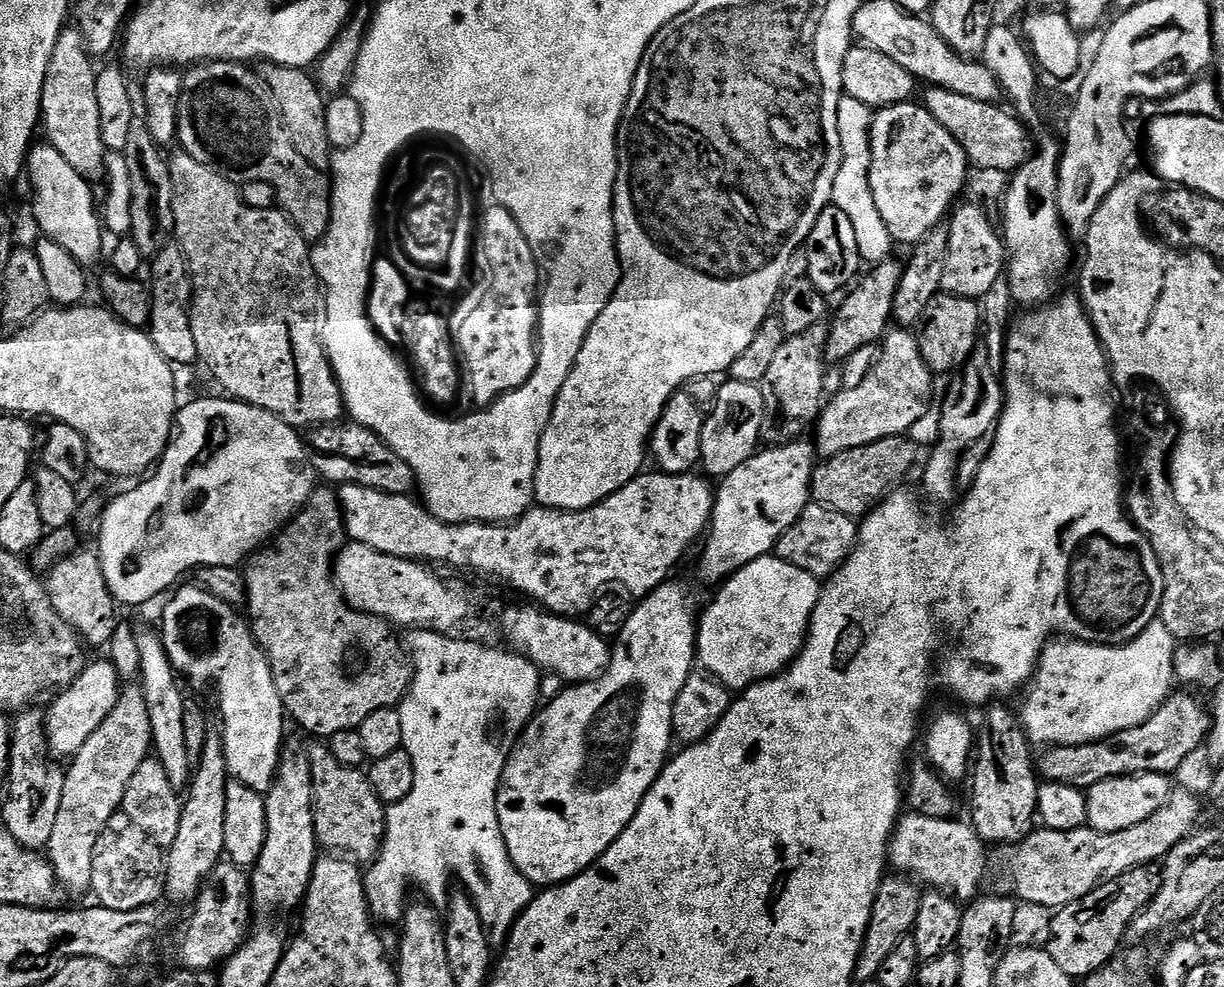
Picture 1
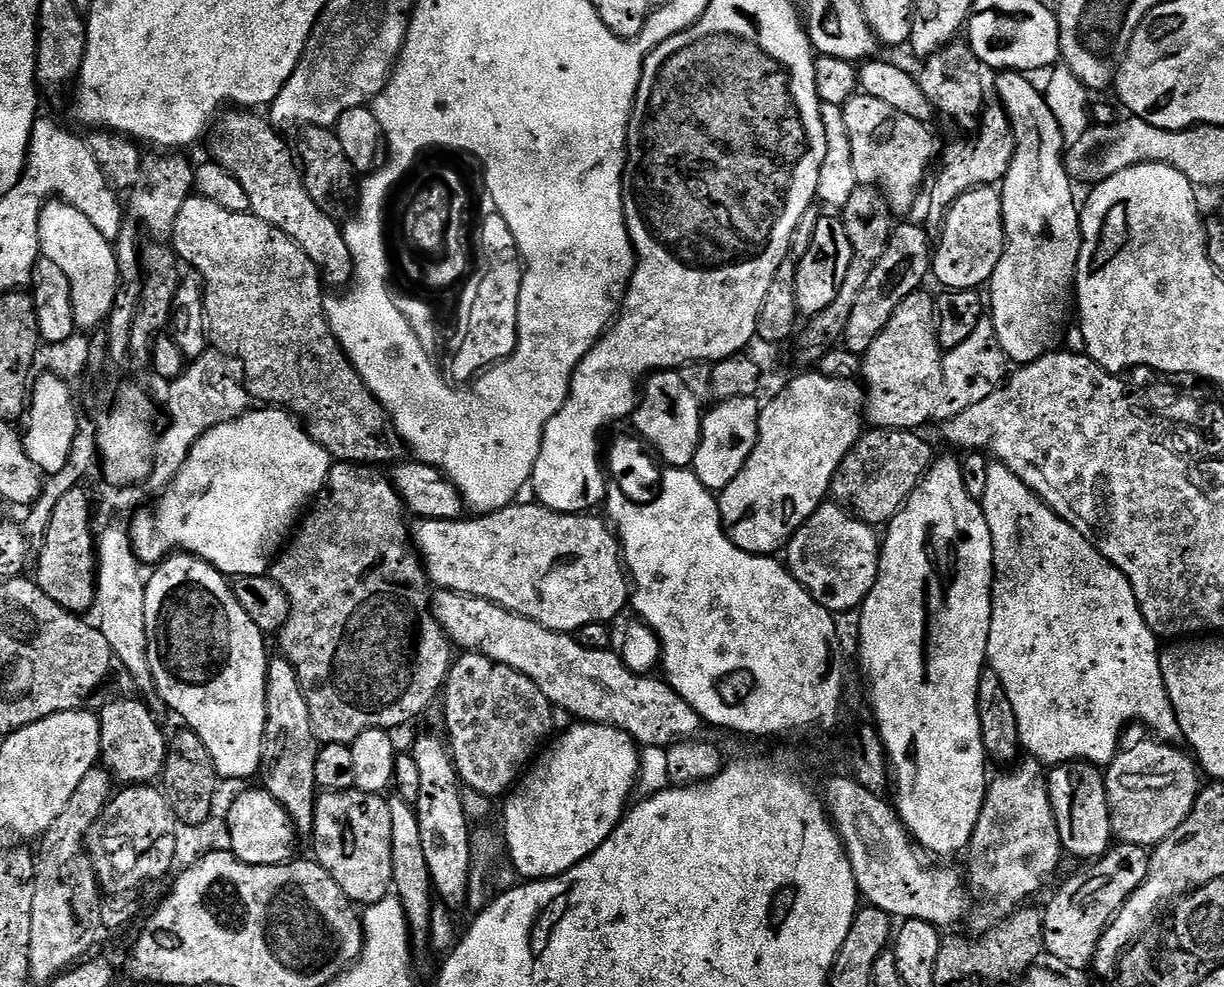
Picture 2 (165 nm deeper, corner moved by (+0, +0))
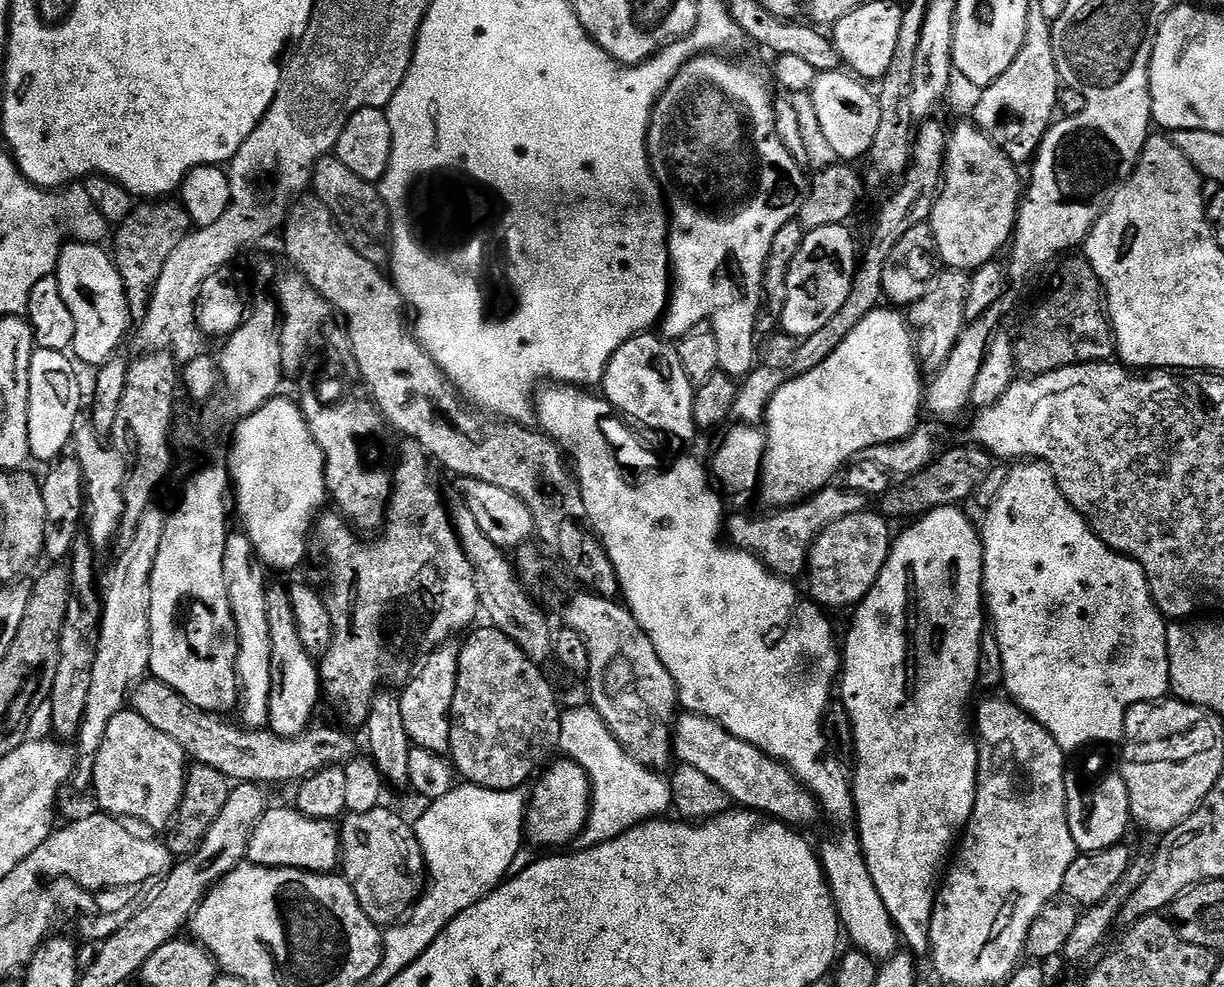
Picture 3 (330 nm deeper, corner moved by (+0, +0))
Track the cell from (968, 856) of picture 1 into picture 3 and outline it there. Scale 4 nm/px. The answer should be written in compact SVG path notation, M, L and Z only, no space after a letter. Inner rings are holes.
M685 711L677 719L674 754L680 764L694 766L694 770L706 774L706 778L718 782L718 786L722 786L724 793L741 809L763 812L800 830L821 819L820 805L785 764L750 746L750 742L742 742L742 738L730 734L718 722L699 716L697 712Z

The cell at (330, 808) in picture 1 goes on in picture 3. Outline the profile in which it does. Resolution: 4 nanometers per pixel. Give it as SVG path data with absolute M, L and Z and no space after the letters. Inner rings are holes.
M387 806L370 810L366 814L348 812L339 821L340 855L342 857L342 875L354 890L364 913L378 926L391 926L403 921L422 892L422 877L425 875L423 854L413 825Z

